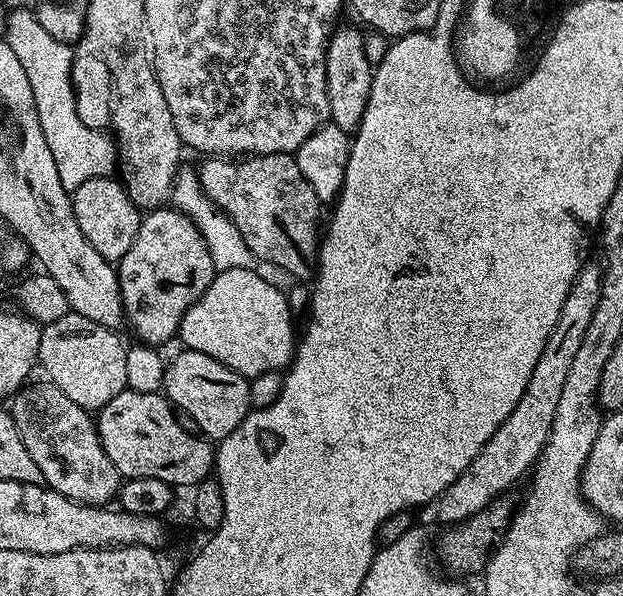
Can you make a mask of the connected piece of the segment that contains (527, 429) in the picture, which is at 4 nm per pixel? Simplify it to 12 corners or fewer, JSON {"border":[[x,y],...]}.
{"border":[[586,260],[523,399],[435,502],[453,527],[532,470],[599,307]]}

